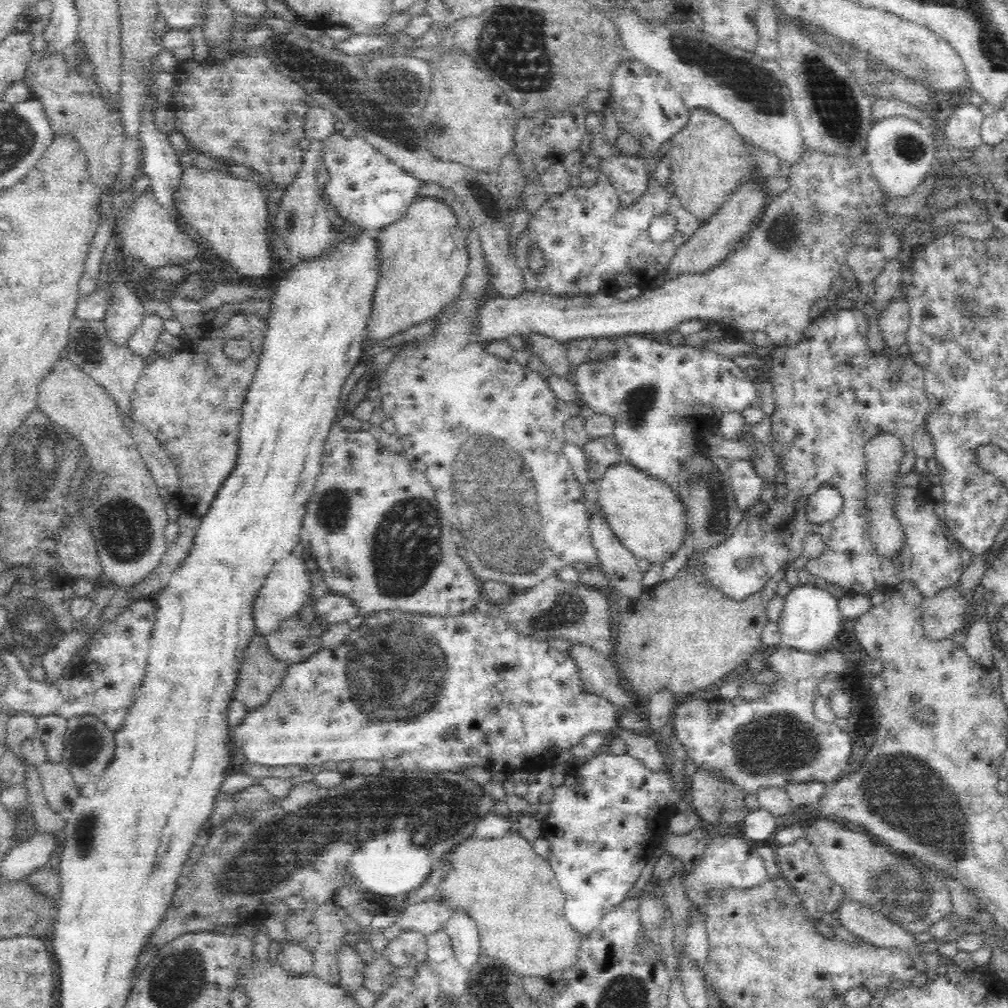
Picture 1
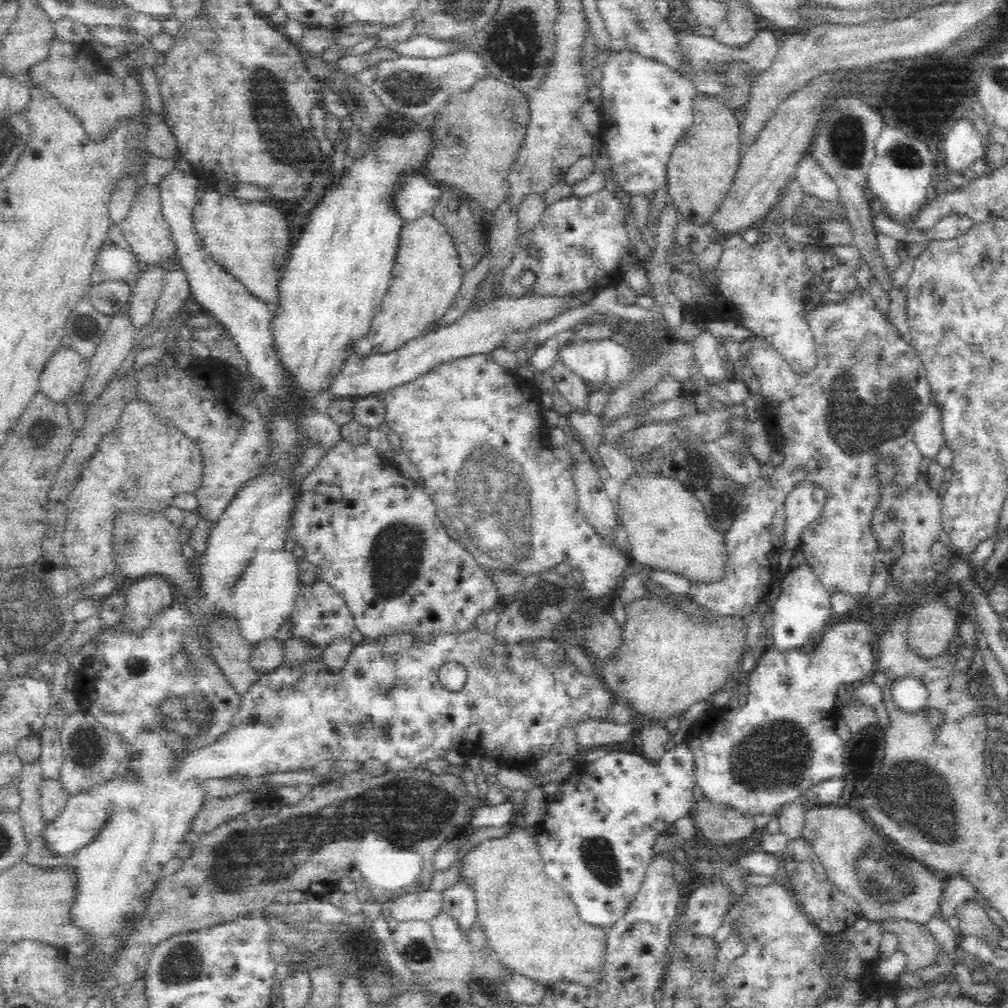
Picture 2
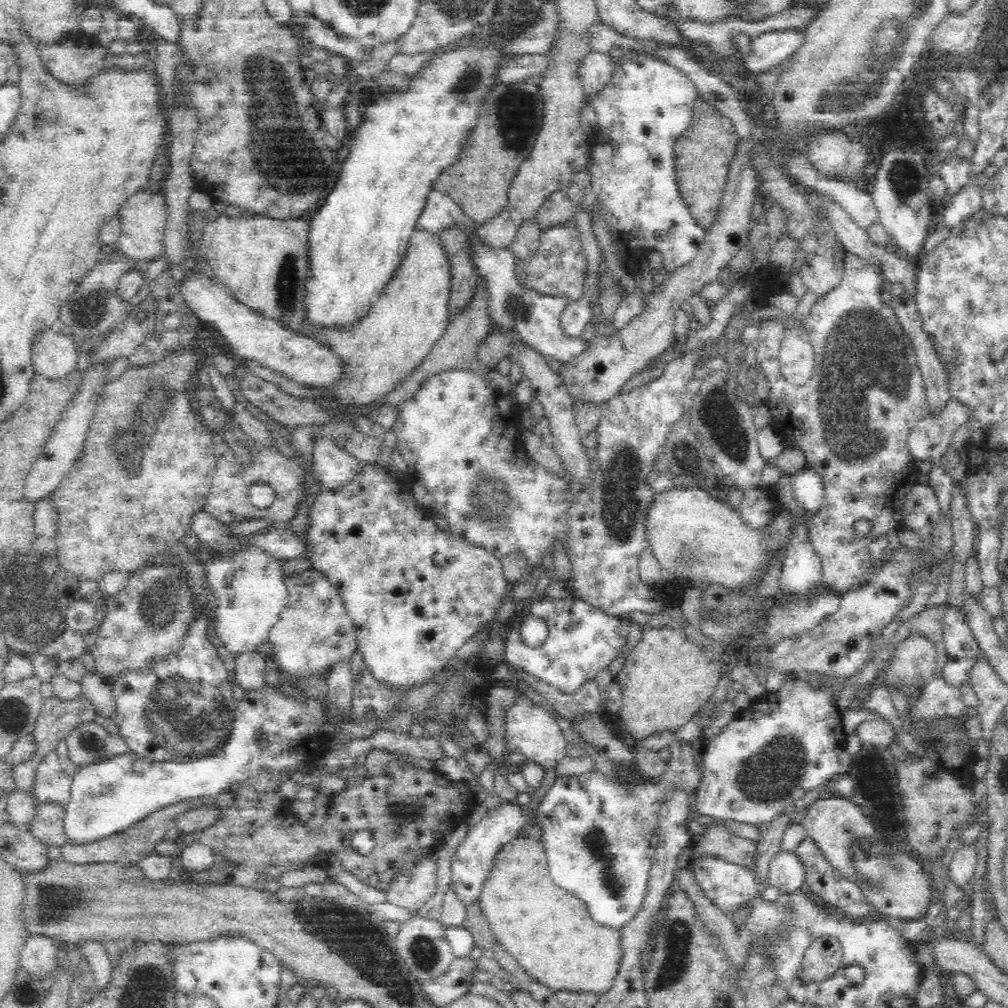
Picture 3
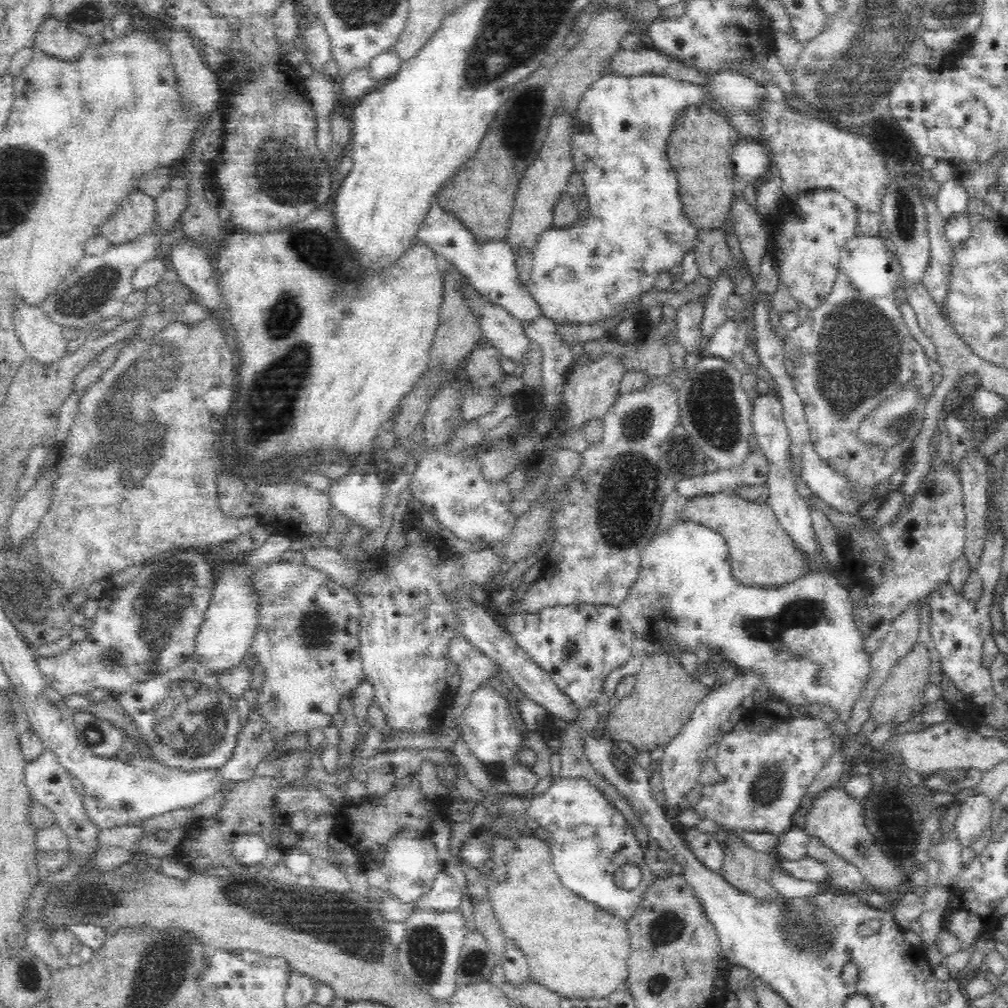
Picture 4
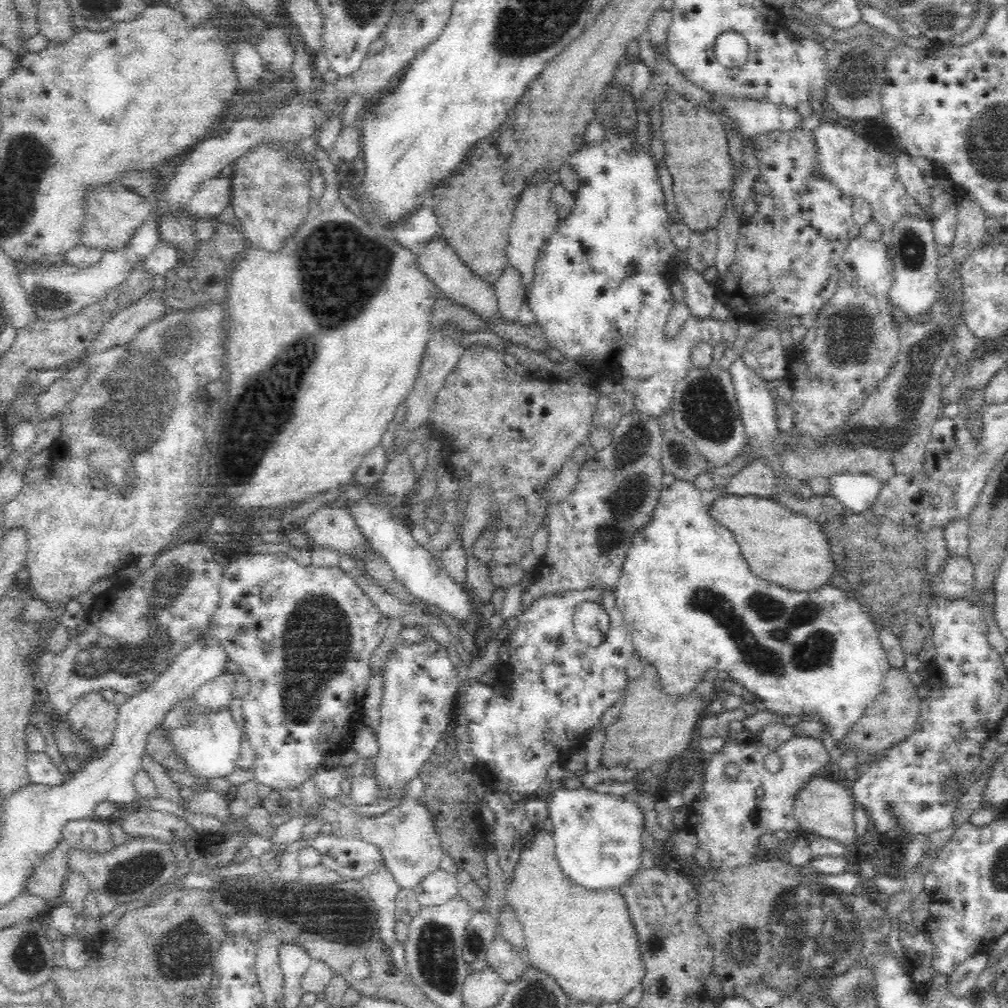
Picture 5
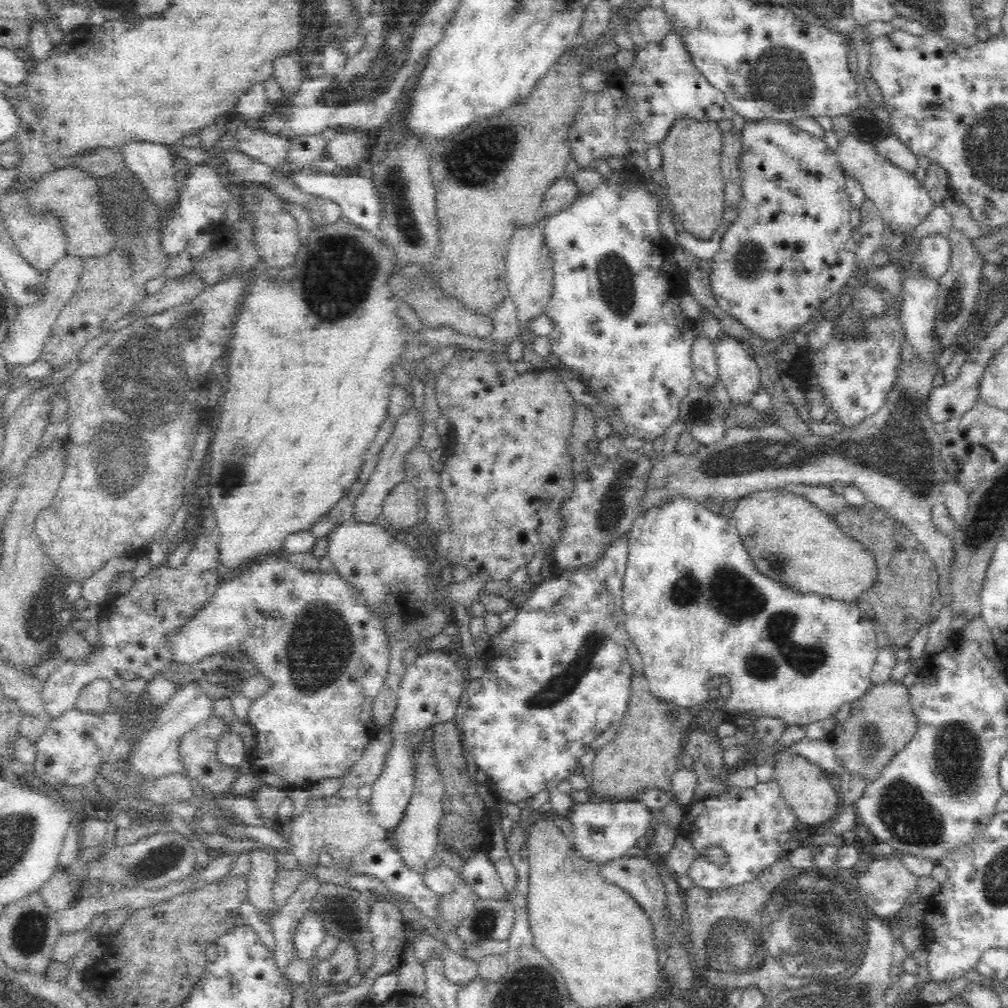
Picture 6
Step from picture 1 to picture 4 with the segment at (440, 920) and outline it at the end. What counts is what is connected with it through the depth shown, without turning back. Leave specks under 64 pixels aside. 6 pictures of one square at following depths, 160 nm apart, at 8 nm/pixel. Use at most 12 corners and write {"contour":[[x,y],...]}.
{"contour":[[416,834],[387,844],[382,868],[399,902],[417,905],[445,870]]}

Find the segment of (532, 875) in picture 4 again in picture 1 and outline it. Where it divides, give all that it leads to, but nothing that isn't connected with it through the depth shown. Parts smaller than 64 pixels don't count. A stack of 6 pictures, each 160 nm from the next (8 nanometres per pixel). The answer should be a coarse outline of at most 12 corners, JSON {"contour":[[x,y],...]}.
{"contour":[[518,833],[440,856],[434,900],[514,973],[568,967],[580,939],[549,861]]}

